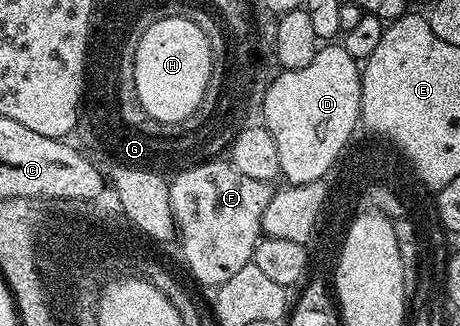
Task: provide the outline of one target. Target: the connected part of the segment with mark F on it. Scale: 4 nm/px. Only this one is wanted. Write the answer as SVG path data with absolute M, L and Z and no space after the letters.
M207 165L176 181L173 205L185 234L185 244L179 252L189 271L202 284L215 287L226 283L230 275L242 271L251 262L256 242L262 236L262 215L272 195L273 191L266 191L247 177L237 176L224 165Z

